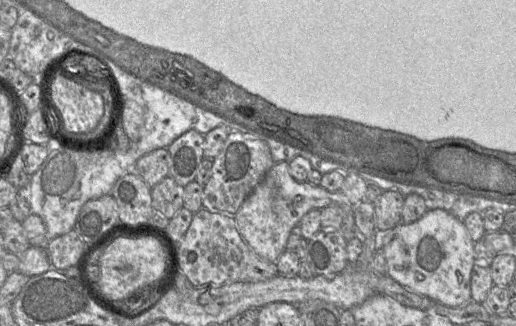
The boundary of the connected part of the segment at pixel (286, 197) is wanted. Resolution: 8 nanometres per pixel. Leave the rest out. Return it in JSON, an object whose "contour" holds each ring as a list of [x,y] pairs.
{"contour":[[[275,163],[262,181],[244,200],[234,215],[237,229],[249,247],[263,259],[274,262],[286,250],[287,240],[301,218],[314,209],[338,207],[343,214],[340,231],[348,240],[355,237],[354,206],[341,192],[330,192],[320,185],[296,181],[289,172],[289,163]]]}

